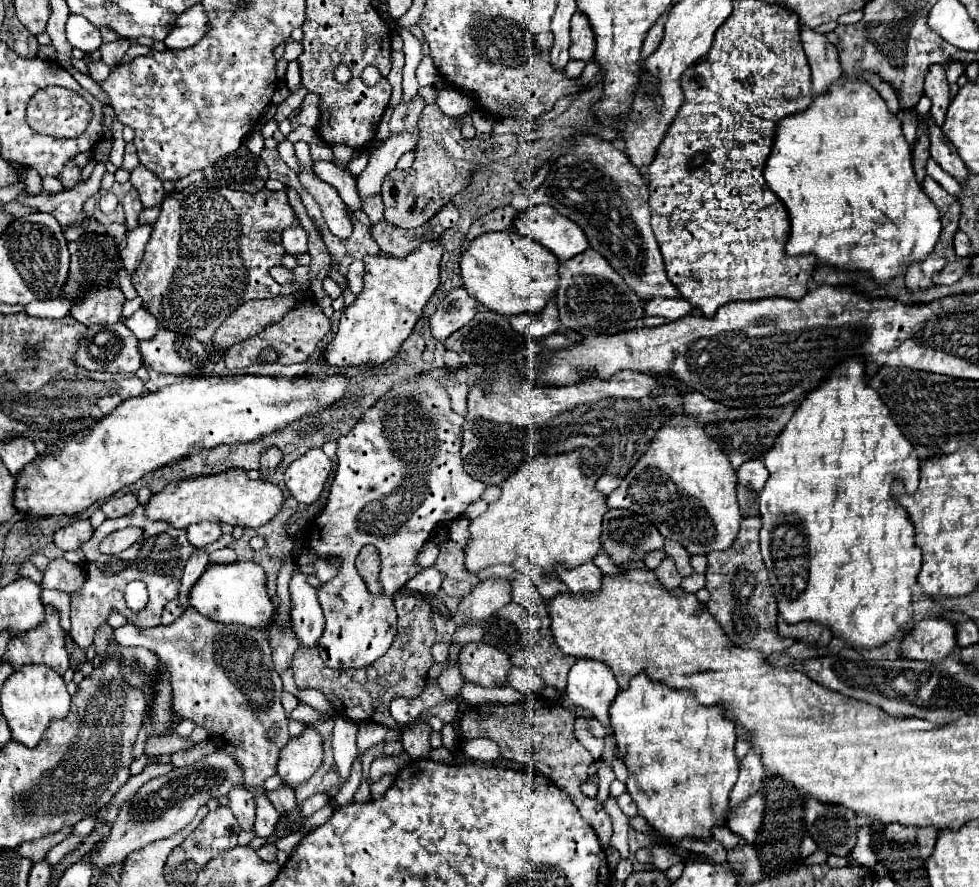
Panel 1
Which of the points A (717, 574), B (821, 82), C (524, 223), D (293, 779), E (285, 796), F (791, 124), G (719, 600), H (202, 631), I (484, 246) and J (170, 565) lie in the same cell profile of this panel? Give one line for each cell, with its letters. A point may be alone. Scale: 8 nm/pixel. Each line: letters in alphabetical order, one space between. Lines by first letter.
A G
B
C
D
E
F
H
I
J

